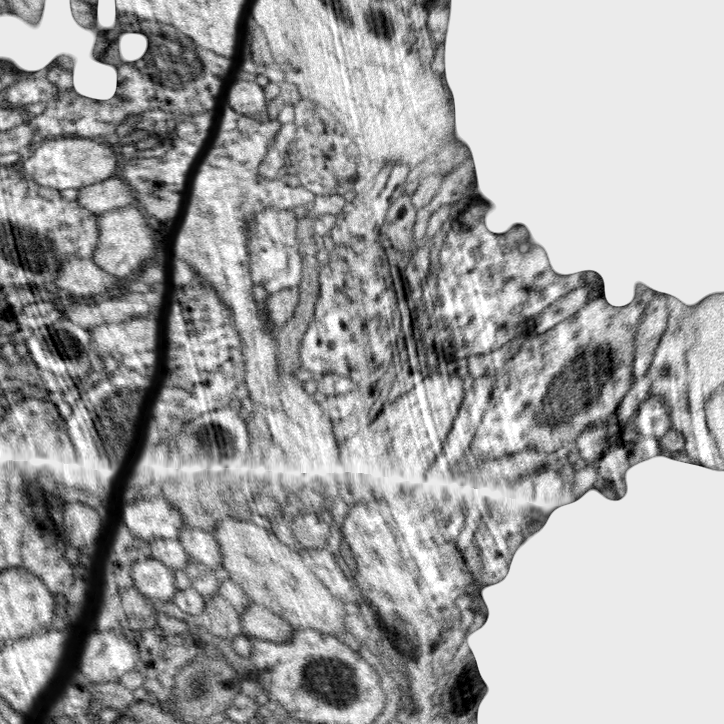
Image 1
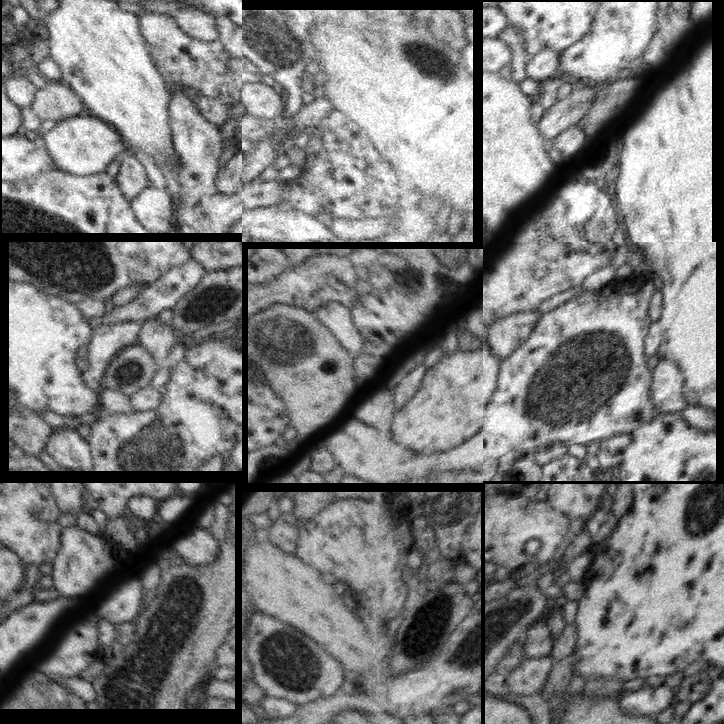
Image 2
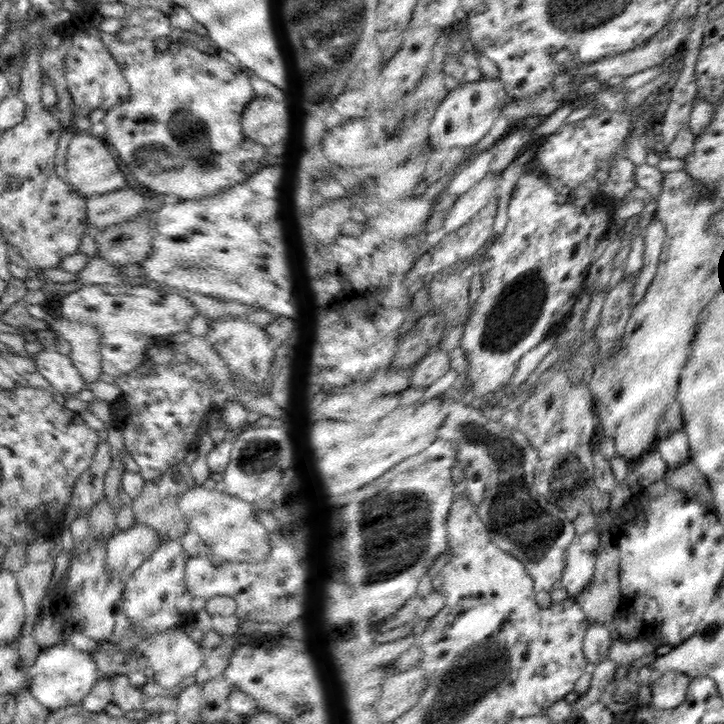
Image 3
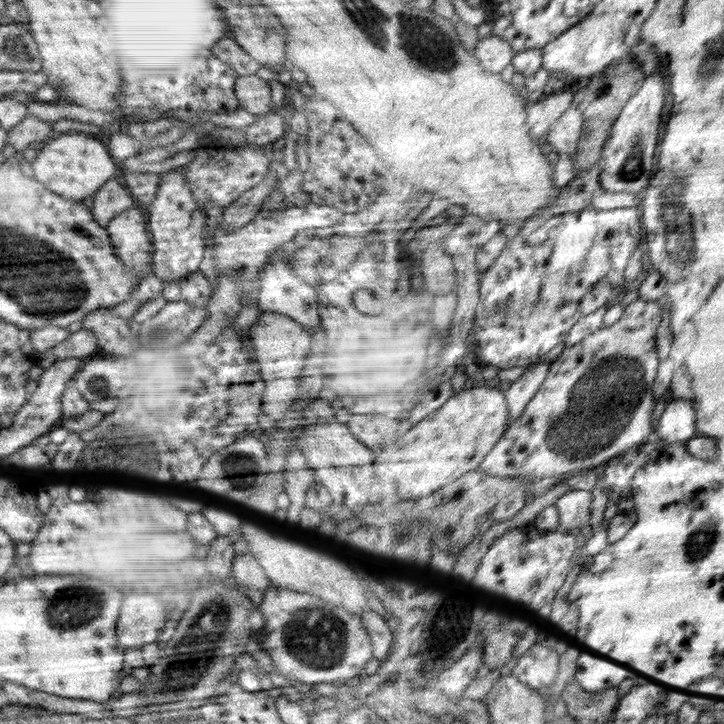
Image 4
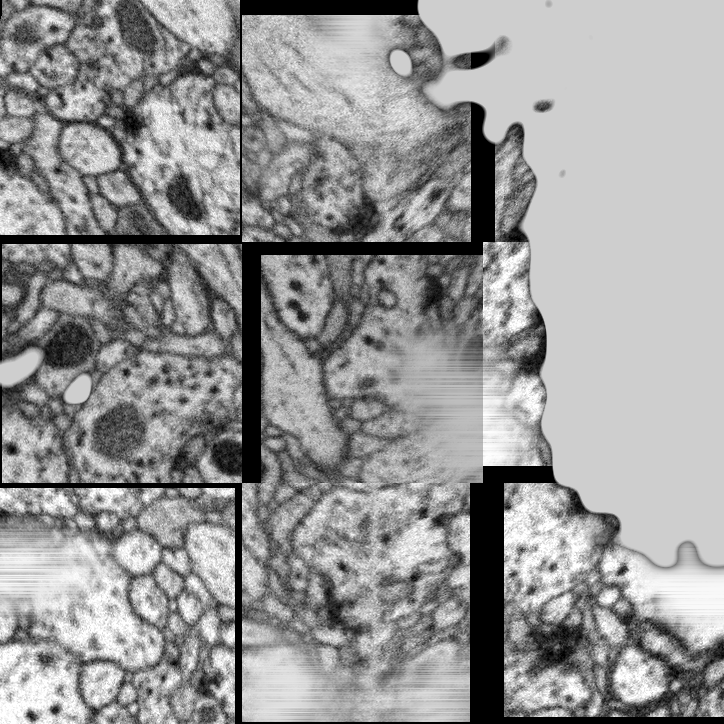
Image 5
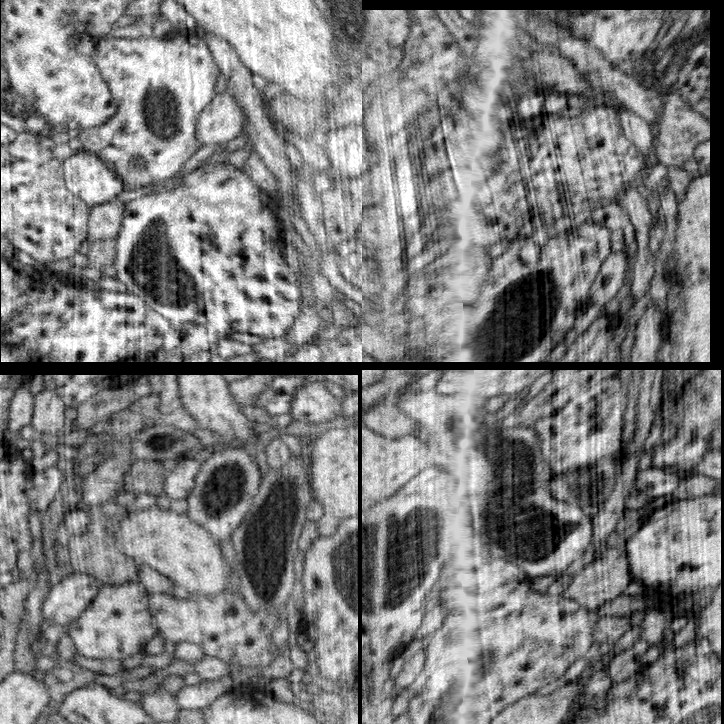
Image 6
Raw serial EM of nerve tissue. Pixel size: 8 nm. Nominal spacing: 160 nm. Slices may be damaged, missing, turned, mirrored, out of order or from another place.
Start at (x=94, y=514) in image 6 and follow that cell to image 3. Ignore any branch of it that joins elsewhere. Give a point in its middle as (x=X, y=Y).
(x=159, y=504)

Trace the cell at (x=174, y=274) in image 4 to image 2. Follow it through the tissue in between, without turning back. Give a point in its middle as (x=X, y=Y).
(x=205, y=216)

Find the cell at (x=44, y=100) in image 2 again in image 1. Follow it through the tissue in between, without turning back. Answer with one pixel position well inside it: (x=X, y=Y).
(x=5, y=142)

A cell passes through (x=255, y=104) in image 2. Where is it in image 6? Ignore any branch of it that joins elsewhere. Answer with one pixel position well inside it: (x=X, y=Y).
(x=220, y=120)

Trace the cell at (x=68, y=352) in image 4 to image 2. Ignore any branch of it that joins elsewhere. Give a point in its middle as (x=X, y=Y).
(x=167, y=292)

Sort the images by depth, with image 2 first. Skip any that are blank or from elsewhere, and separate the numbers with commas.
2, 4, 1, 5, 3, 6

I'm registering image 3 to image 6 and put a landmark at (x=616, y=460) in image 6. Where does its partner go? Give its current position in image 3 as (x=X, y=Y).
(x=592, y=453)

